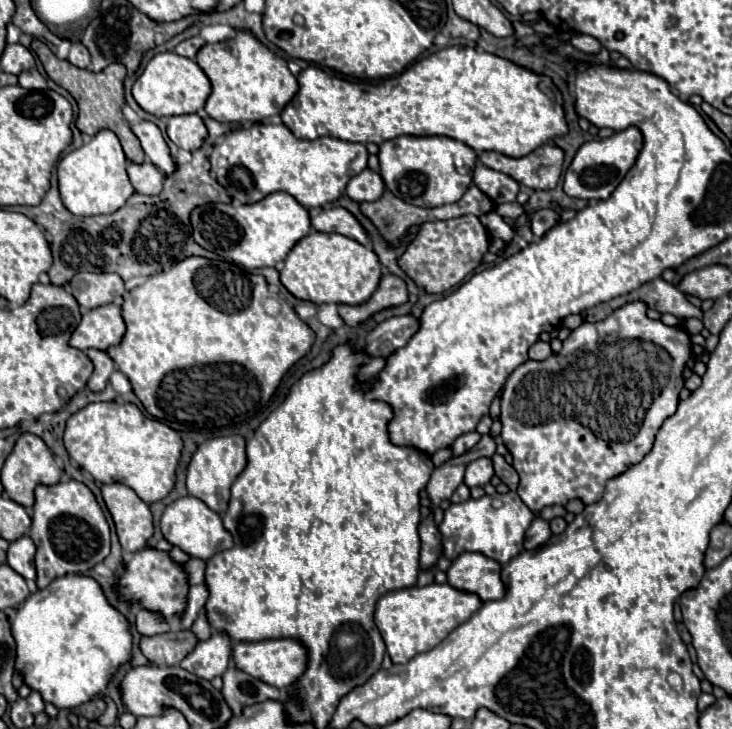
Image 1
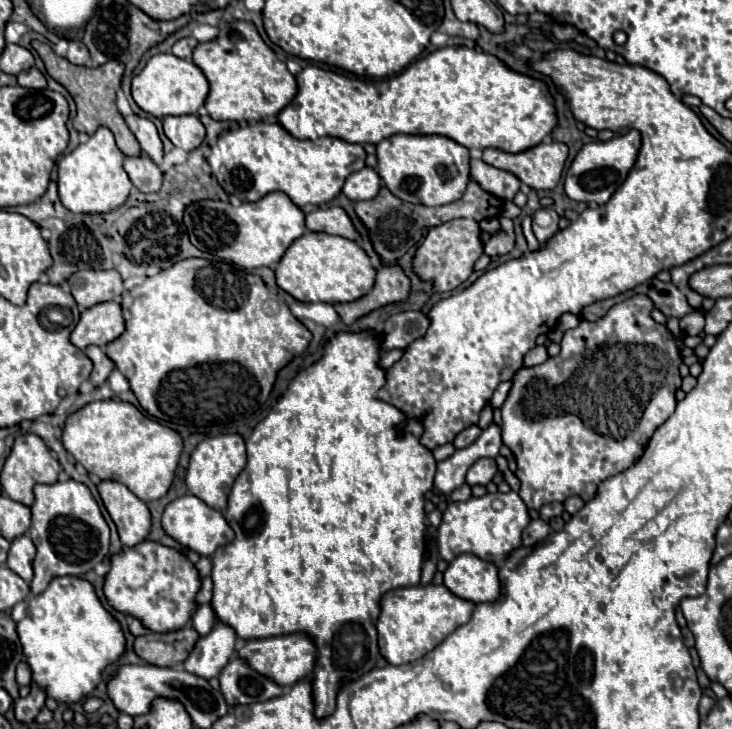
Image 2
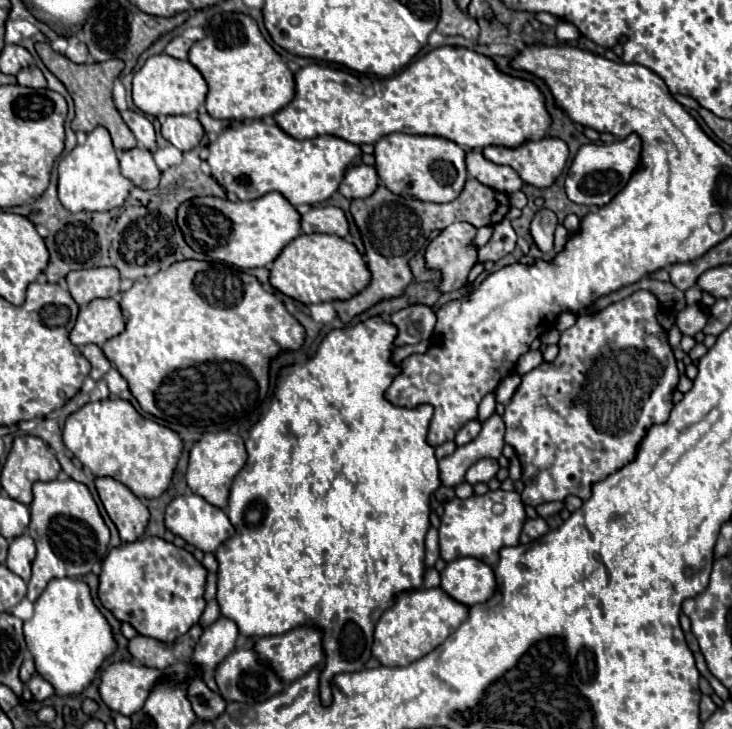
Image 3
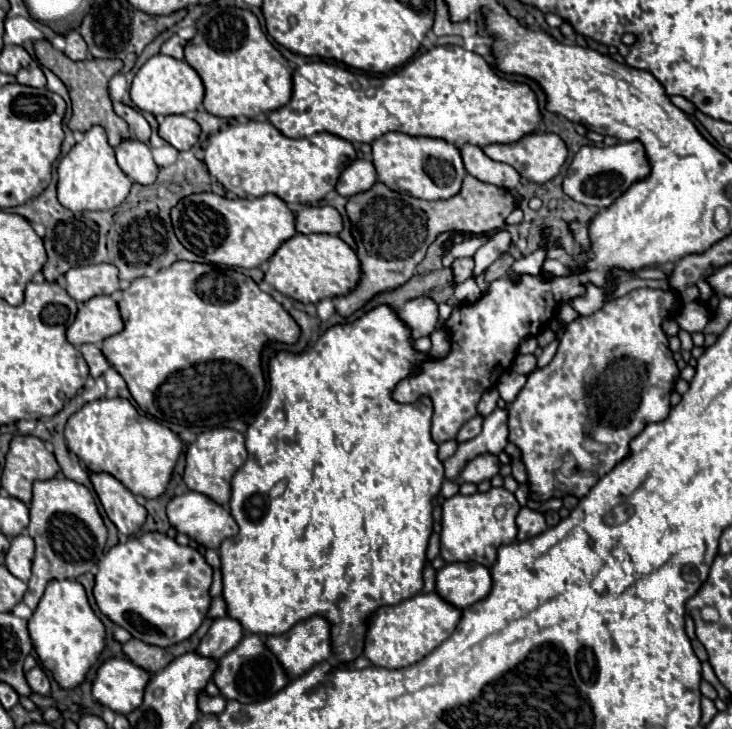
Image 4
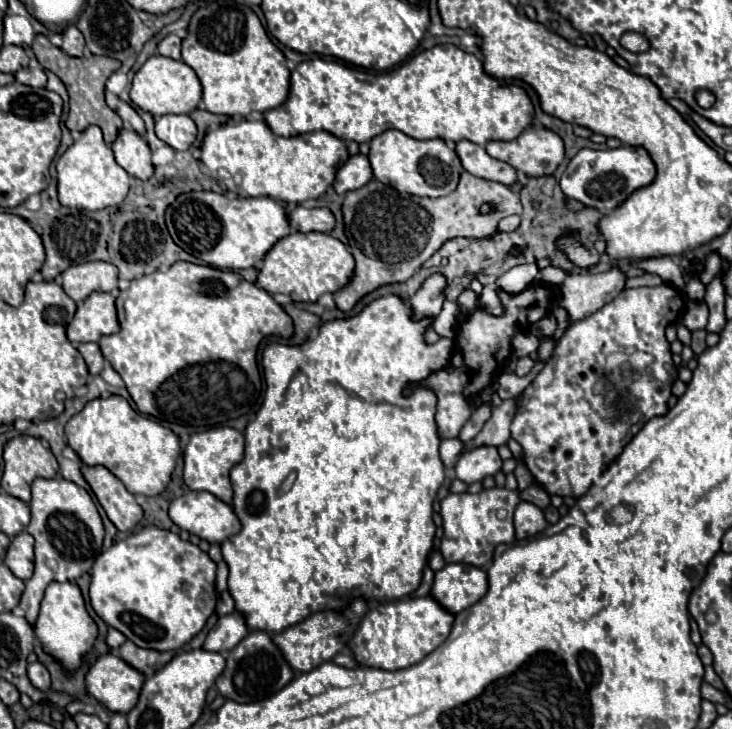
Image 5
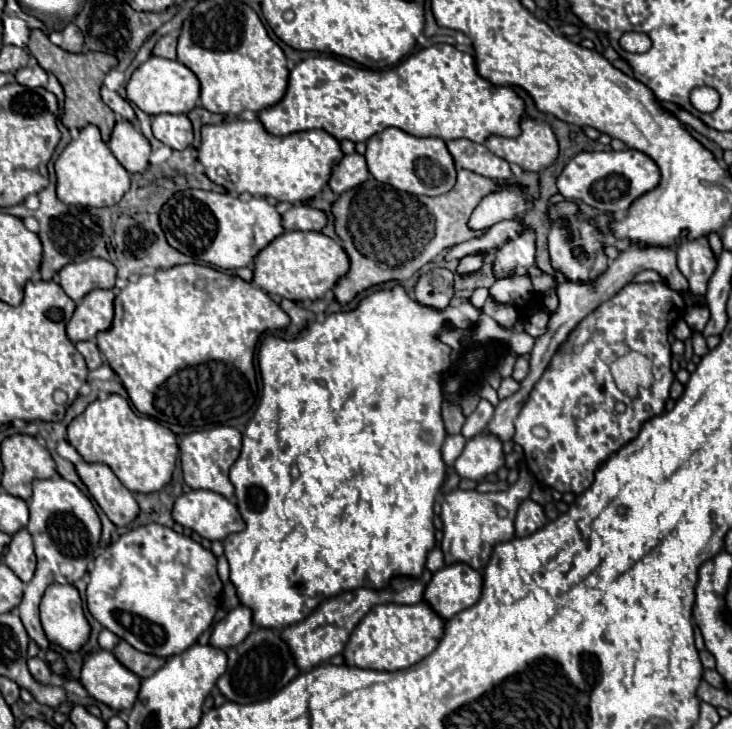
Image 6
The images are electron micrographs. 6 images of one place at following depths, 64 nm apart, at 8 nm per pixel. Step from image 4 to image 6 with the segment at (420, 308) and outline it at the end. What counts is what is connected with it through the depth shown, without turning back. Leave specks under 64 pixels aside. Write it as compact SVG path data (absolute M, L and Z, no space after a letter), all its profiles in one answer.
M434 268L420 276L414 288L414 300L428 308L444 310L452 300L452 272L446 268Z

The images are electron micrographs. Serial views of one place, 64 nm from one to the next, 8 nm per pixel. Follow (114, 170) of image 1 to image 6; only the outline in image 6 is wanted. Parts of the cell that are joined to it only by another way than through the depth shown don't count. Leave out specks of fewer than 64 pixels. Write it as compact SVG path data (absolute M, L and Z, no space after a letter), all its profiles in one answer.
M86 126L80 130L80 138L72 140L64 152L58 156L56 164L56 178L58 178L58 198L64 204L74 206L90 206L90 208L104 208L114 206L122 200L122 196L130 188L130 174L124 166L114 158L106 142L100 138L100 130L96 126Z

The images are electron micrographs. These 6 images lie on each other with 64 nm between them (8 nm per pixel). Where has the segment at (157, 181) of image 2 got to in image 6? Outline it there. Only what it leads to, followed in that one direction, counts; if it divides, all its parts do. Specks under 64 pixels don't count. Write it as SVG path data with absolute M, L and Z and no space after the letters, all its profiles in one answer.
M118 118L112 138L108 142L116 160L132 174L144 174L148 170L150 158L150 142L144 134L124 118Z

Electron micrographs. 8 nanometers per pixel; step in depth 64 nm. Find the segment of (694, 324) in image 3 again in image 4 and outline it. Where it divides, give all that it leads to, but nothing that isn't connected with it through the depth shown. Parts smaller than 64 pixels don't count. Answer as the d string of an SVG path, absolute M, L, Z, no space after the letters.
M690 302L690 304L682 304L680 312L678 312L678 326L690 334L694 332L702 332L704 326L710 320L710 308L702 302Z

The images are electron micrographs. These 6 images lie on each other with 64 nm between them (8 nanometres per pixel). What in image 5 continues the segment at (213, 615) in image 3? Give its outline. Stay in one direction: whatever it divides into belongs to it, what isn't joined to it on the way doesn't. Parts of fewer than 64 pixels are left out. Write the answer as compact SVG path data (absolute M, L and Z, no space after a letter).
M222 592L222 594L218 596L218 602L216 602L216 614L218 614L218 616L226 616L226 614L230 614L232 610L234 610L234 602L232 602L230 594L228 594L228 592Z

